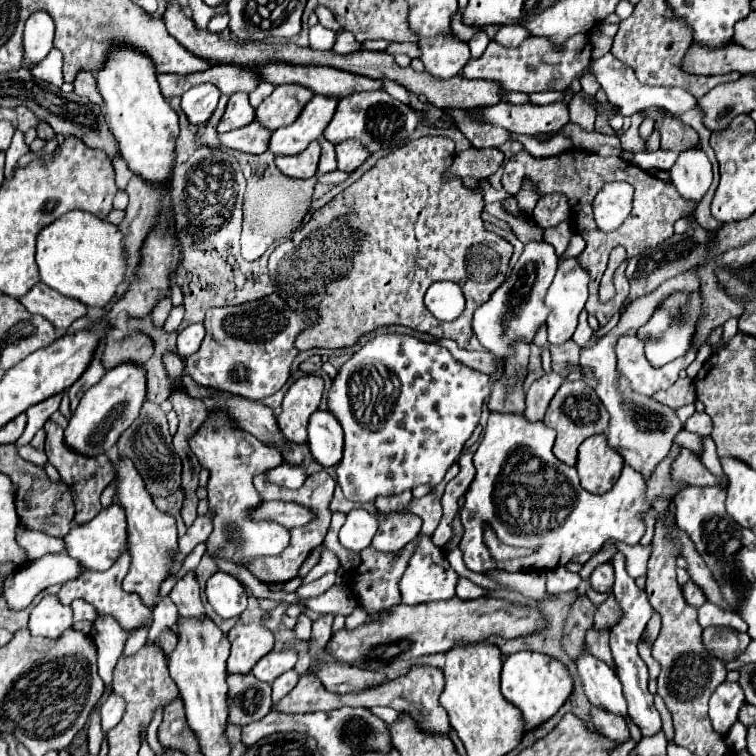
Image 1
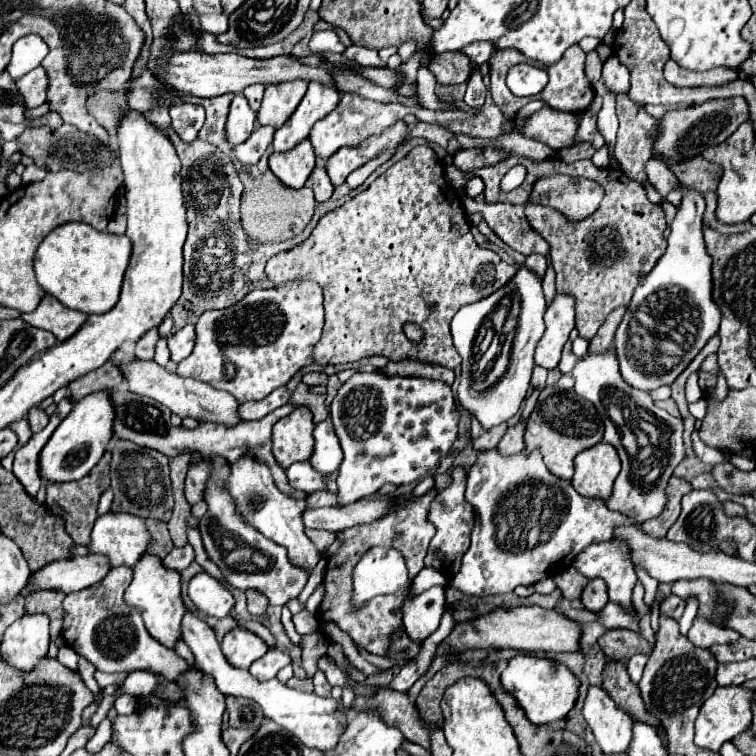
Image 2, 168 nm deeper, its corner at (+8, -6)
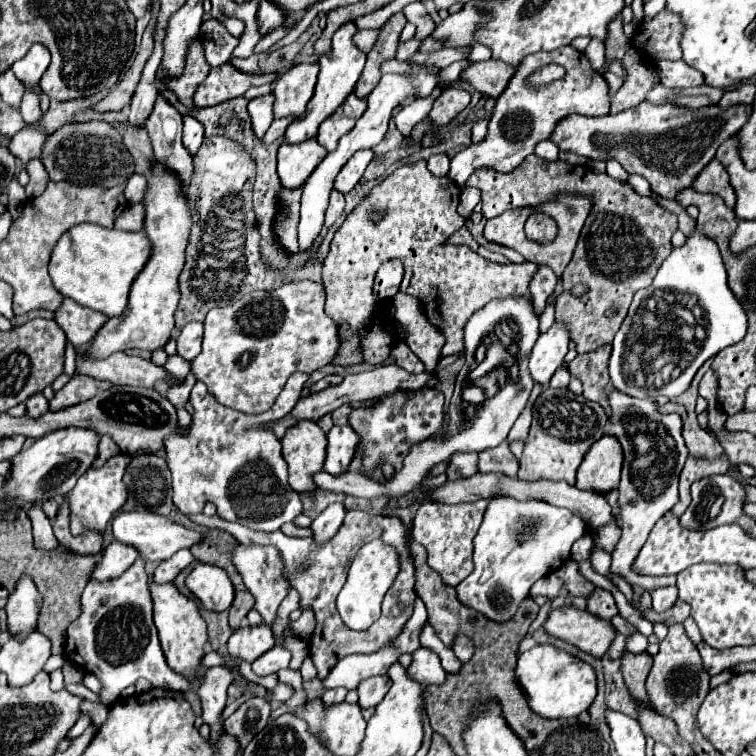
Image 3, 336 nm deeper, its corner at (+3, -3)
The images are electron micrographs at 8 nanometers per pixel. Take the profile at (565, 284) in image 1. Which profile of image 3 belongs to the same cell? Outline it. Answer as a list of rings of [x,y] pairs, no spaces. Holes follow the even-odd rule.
[[[555,322],[547,332],[543,332],[529,356],[529,372],[535,382],[547,386],[555,370],[563,364],[563,358],[567,354],[569,346],[569,334],[567,324]]]

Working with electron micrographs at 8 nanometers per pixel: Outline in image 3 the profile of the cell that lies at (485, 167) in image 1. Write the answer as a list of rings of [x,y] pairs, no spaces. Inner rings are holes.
[[[463,188],[461,192],[461,204],[459,204],[459,214],[469,218],[469,214],[473,212],[473,208],[477,206],[477,202],[481,202],[481,192],[479,188]]]

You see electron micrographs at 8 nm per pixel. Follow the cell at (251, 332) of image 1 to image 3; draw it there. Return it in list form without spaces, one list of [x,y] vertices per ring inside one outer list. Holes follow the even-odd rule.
[[[299,280],[275,290],[255,290],[225,308],[213,308],[205,318],[201,354],[191,360],[191,372],[205,382],[217,402],[259,414],[271,408],[291,372],[315,372],[339,350],[335,322],[325,314],[325,292],[319,282]]]

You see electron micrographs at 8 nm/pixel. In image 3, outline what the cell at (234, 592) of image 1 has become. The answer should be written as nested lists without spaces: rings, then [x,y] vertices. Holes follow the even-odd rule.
[[[197,562],[185,584],[207,610],[223,612],[233,602],[233,584],[229,582],[227,574],[217,566]]]

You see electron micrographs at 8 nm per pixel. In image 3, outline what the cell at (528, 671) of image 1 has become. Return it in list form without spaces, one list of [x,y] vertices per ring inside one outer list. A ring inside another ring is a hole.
[[[539,644],[531,650],[519,654],[515,668],[517,682],[521,684],[529,708],[543,718],[573,718],[585,712],[595,694],[597,694],[597,678],[595,670],[579,658],[573,658],[567,652],[557,650],[551,644]]]

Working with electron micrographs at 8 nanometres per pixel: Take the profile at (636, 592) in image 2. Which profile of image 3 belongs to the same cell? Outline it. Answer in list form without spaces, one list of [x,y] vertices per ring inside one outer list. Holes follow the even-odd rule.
[[[614,522],[594,531],[594,541],[597,546],[612,554],[613,549],[621,536],[621,529]]]

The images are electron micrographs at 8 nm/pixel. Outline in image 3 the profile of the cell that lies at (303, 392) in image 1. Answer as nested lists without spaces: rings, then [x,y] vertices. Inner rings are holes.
[[[301,420],[289,428],[281,440],[283,458],[289,466],[289,484],[297,492],[315,490],[311,476],[323,468],[325,432],[313,420]]]

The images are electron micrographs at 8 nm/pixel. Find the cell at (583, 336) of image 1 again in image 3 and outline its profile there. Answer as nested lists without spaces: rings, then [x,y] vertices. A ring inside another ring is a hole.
[[[563,364],[563,366],[553,374],[549,386],[553,386],[553,388],[565,388],[565,386],[569,384],[569,380],[571,380],[571,374],[567,372],[567,364]]]

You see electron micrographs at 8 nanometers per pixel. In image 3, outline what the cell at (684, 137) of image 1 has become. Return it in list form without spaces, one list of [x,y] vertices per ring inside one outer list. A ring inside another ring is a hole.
[[[711,160],[707,164],[707,168],[703,168],[703,172],[693,180],[693,188],[697,192],[711,192],[711,194],[719,194],[725,204],[729,208],[735,206],[735,192],[729,184],[729,174],[725,170],[725,166],[719,160]]]

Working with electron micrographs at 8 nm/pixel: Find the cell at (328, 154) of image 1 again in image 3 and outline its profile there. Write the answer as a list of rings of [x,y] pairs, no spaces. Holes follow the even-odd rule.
[[[333,188],[331,196],[329,196],[329,206],[325,212],[325,224],[331,226],[339,218],[339,214],[343,212],[343,208],[345,208],[345,198],[341,192],[335,192],[335,188]]]

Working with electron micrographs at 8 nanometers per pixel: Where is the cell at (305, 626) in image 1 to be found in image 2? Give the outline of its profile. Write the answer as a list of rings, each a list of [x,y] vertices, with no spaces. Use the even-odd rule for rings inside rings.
[[[316,671],[312,683],[314,683],[314,693],[316,693],[316,695],[320,695],[320,697],[330,697],[332,687],[326,683],[326,679],[322,679],[322,673],[320,673],[320,671]]]

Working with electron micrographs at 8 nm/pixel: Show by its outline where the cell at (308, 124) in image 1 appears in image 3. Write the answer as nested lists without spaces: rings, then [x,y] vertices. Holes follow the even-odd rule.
[[[347,22],[343,24],[335,34],[333,34],[333,50],[329,56],[321,56],[319,58],[319,78],[317,78],[317,86],[315,86],[315,94],[313,98],[309,100],[307,104],[307,112],[303,118],[297,118],[293,120],[293,124],[289,124],[287,132],[285,132],[285,142],[291,142],[291,144],[297,144],[297,142],[305,142],[305,140],[311,140],[317,136],[317,128],[319,124],[329,118],[343,102],[345,98],[353,92],[355,88],[355,82],[359,80],[361,76],[361,70],[365,66],[365,54],[353,44],[351,36],[357,32],[355,24],[353,22]]]

